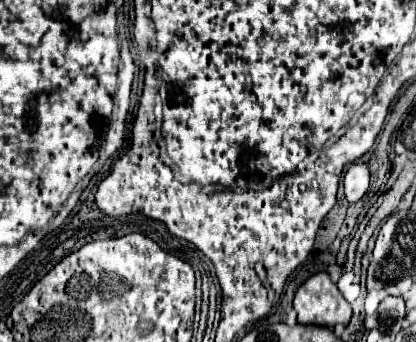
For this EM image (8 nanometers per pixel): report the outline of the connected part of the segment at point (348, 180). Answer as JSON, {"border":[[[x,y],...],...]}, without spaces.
{"border":[[[355,161],[347,167],[347,173],[343,177],[345,185],[345,197],[349,203],[357,203],[369,187],[369,165],[363,161]]]}

